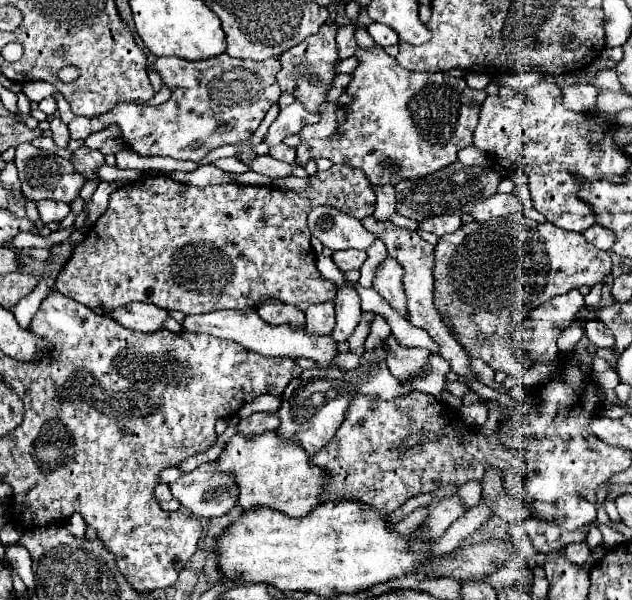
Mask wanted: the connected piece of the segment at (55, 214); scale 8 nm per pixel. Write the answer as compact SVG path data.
M40 200L38 202L38 212L40 212L40 220L44 224L60 222L60 220L64 220L68 216L70 206L62 204L62 202L56 202L56 200Z

